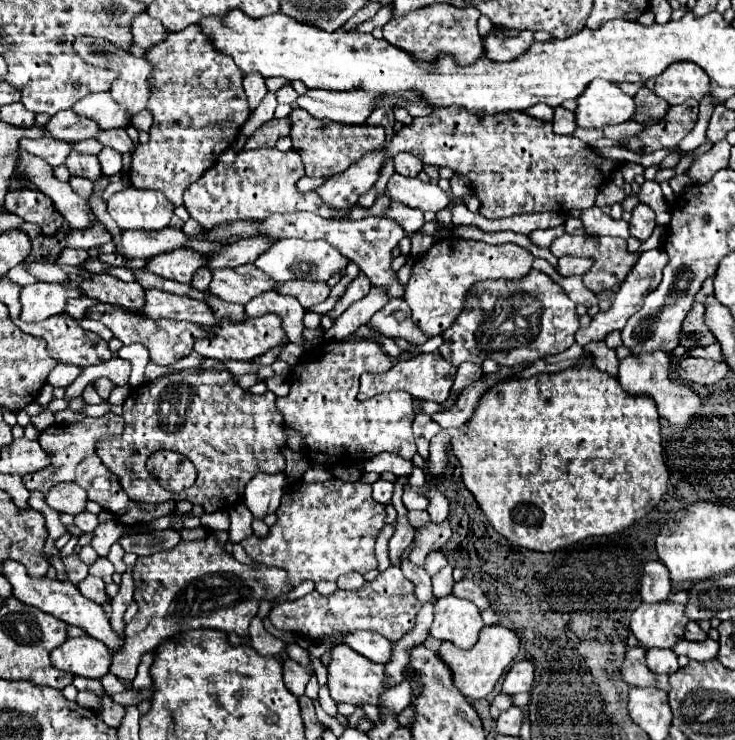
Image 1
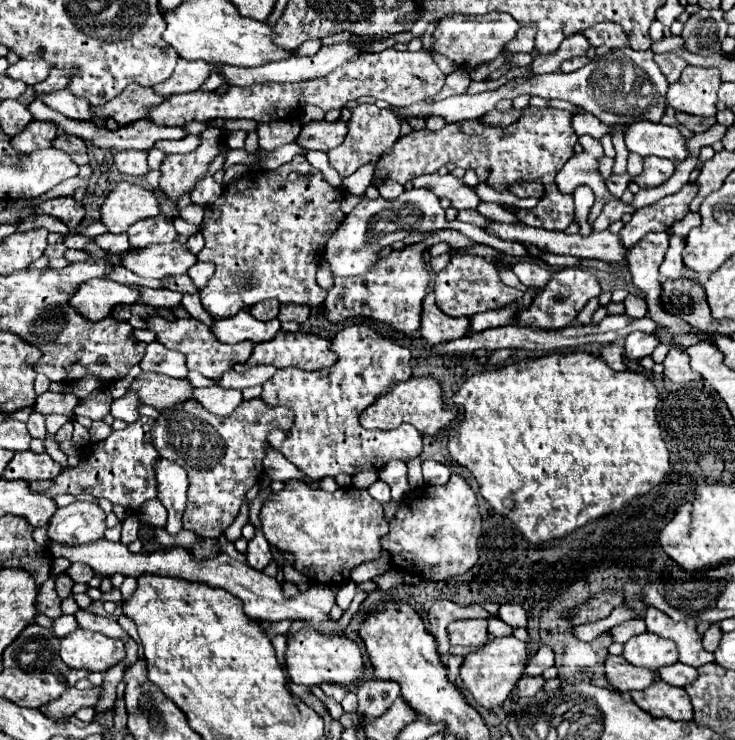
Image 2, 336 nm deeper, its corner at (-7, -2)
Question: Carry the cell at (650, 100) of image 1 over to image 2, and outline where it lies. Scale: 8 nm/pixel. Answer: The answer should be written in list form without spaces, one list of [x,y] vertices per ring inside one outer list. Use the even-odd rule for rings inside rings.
[[[676,112],[676,118],[680,124],[684,124],[686,128],[690,128],[692,132],[706,132],[710,130],[714,124],[716,124],[716,118],[702,118],[702,116],[692,116],[692,114],[686,114],[686,112]]]

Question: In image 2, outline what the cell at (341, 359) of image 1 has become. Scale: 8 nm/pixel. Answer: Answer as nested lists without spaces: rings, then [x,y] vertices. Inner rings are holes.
[[[352,324],[340,330],[332,340],[332,350],[340,356],[332,368],[316,372],[284,368],[276,370],[276,374],[262,384],[260,398],[266,404],[294,410],[290,432],[270,432],[268,444],[314,480],[336,476],[338,472],[354,476],[362,470],[380,470],[390,460],[408,462],[420,456],[422,436],[410,424],[382,432],[366,430],[358,422],[362,410],[388,392],[394,382],[406,381],[412,376],[410,350],[382,338],[366,324]]]

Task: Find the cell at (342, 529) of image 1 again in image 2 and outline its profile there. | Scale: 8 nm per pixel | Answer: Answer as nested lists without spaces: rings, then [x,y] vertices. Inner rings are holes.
[[[288,480],[280,492],[272,492],[260,510],[266,540],[294,554],[294,568],[312,582],[342,584],[350,578],[352,568],[362,562],[380,558],[380,538],[388,534],[380,502],[372,500],[368,490],[338,488],[336,492],[312,490],[302,480]]]

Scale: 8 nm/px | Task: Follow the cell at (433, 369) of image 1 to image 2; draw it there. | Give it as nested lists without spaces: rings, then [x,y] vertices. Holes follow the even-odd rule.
[[[410,378],[406,382],[394,384],[388,394],[380,396],[372,406],[368,406],[360,414],[360,424],[364,428],[392,430],[392,428],[398,428],[402,422],[408,422],[420,434],[434,434],[440,428],[448,426],[454,418],[456,418],[456,410],[446,410],[444,402],[442,402],[440,384],[434,378]]]

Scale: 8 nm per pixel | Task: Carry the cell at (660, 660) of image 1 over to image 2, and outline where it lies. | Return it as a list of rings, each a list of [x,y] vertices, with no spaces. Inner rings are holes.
[[[676,662],[672,666],[664,666],[658,670],[660,678],[672,686],[678,686],[678,688],[684,688],[686,684],[692,684],[698,676],[698,670],[694,666],[684,666],[682,662]]]

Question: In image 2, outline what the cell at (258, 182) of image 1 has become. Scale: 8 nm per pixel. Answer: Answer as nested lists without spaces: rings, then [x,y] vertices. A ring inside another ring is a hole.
[[[296,154],[292,162],[280,166],[278,170],[250,172],[240,180],[228,184],[222,196],[206,208],[204,222],[200,224],[206,246],[198,254],[198,260],[216,264],[214,276],[208,280],[206,288],[200,290],[200,300],[208,314],[216,320],[228,318],[238,310],[248,310],[252,308],[252,304],[264,302],[268,298],[276,298],[282,304],[306,304],[316,312],[324,304],[326,296],[326,290],[316,284],[316,268],[328,236],[332,236],[332,232],[344,220],[344,214],[340,210],[342,198],[342,192],[332,188],[324,180],[322,172],[312,168],[310,162],[300,154]],[[290,172],[296,172],[298,180],[290,182]],[[304,176],[310,176],[310,182],[306,182]]]

